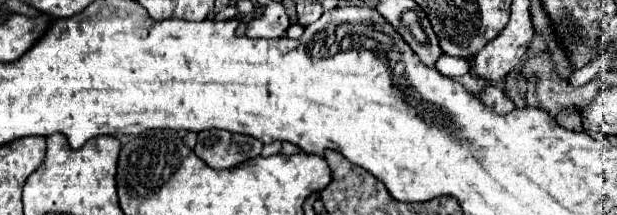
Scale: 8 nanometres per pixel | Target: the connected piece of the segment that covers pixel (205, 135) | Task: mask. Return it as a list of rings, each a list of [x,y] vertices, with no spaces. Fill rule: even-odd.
[[[201,131],[197,135],[195,153],[213,169],[227,169],[241,165],[261,153],[263,143],[255,137],[229,131]]]

